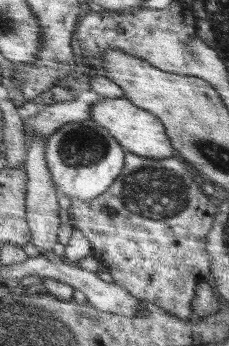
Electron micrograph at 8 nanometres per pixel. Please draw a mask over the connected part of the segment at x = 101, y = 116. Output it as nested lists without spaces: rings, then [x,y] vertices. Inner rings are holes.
[[[125,97],[101,99],[91,106],[90,119],[110,130],[122,147],[130,153],[158,159],[177,156],[161,119],[150,111],[135,106],[130,99]]]

